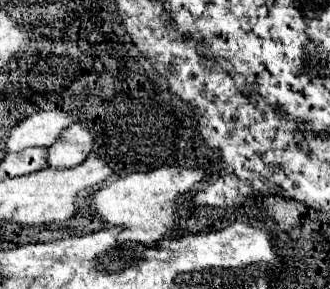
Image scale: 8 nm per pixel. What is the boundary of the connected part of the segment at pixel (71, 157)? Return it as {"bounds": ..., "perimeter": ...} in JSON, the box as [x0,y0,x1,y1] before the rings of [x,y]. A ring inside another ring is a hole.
{"bounds":[49,123,95,167],"perimeter":[[[75,123],[71,127],[67,127],[63,131],[63,135],[59,137],[59,141],[55,141],[55,145],[49,147],[49,167],[75,167],[79,165],[87,153],[93,149],[93,141],[95,137],[91,135],[91,131],[81,125]]]}

